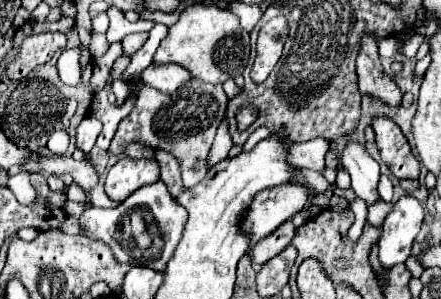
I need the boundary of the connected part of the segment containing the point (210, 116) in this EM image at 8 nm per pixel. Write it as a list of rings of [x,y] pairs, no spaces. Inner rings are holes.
[[[190,80],[176,92],[164,94],[156,88],[144,86],[136,96],[132,112],[118,124],[108,152],[124,154],[130,142],[140,142],[150,148],[170,152],[180,162],[184,188],[196,186],[206,176],[206,156],[214,142],[216,120],[220,118],[220,88]]]

